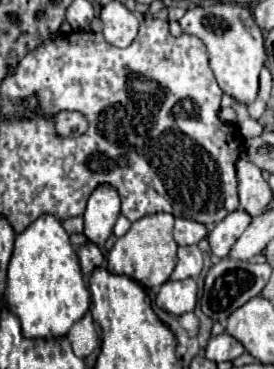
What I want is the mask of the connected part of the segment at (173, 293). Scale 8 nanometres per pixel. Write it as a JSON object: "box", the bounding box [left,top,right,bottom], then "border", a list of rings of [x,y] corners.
{"box":[156,278,198,316],"border":[[[192,278],[174,282],[168,280],[162,284],[158,296],[156,296],[156,304],[158,308],[164,308],[166,312],[180,316],[184,312],[192,312],[196,306],[196,298],[198,298],[198,286]]]}

